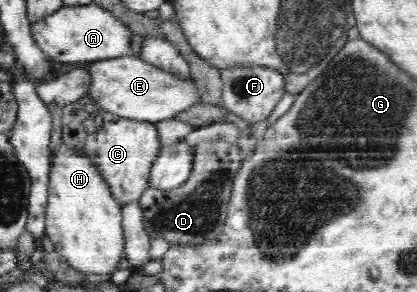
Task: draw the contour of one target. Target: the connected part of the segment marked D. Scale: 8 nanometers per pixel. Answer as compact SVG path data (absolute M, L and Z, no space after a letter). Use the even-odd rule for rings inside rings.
M206 140L196 146L193 173L189 179L179 187L164 190L165 197L159 197L159 188L150 183L140 197L145 212L144 226L151 236L164 236L170 244L185 243L199 245L200 243L215 239L227 226L227 211L233 177L239 169L243 153L238 143L222 140Z

